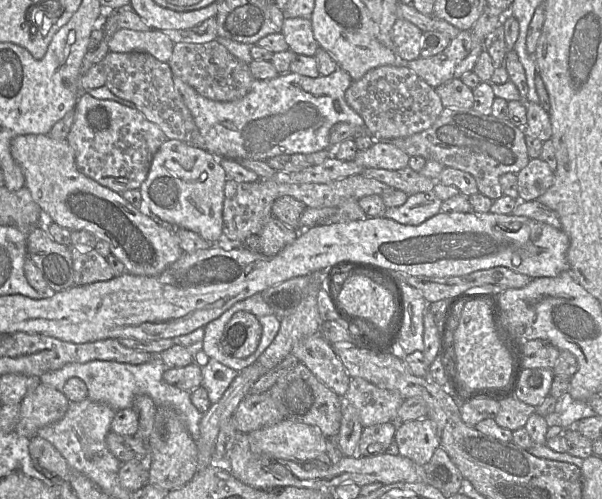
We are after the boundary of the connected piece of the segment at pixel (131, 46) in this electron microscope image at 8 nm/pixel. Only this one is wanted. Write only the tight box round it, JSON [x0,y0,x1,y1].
[109,28,173,63]

